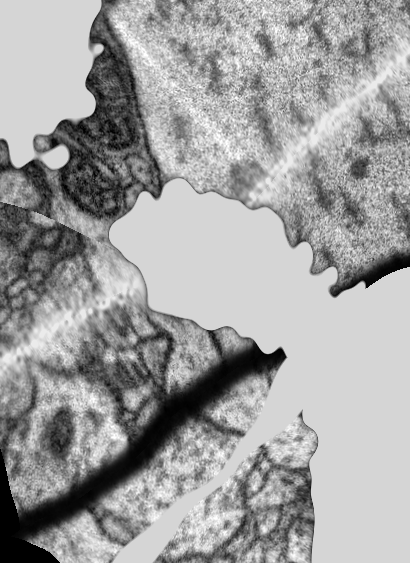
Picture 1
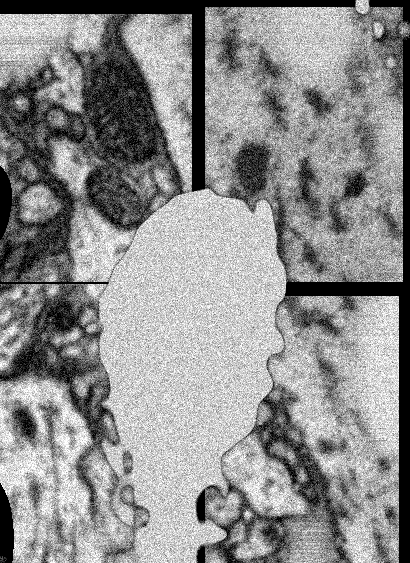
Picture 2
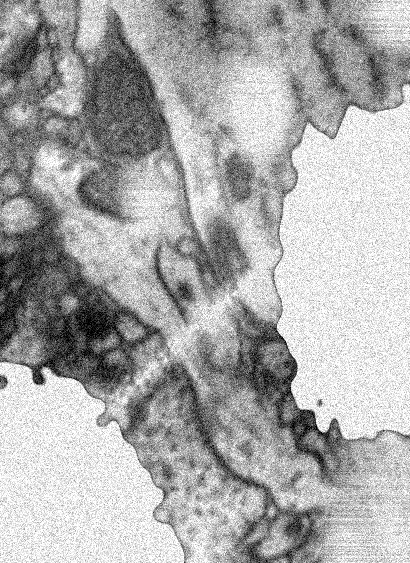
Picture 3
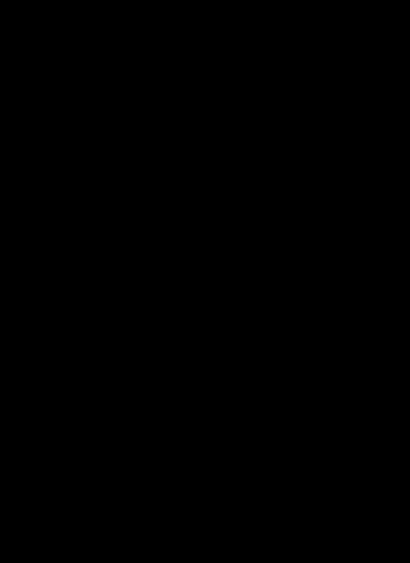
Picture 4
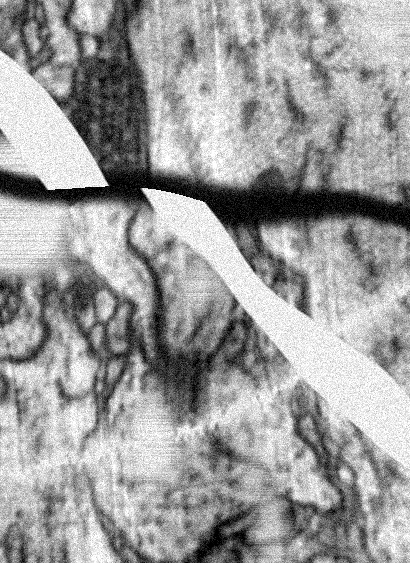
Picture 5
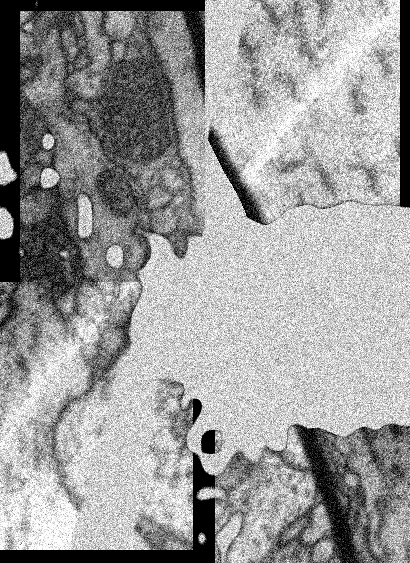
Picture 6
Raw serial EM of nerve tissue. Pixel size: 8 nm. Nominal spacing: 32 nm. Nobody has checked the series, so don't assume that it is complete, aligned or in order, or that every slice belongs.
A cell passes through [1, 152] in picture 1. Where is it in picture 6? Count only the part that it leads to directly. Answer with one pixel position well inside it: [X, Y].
[33, 177]

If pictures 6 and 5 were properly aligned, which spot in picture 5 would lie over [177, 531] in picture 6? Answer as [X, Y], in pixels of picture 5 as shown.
[132, 539]

